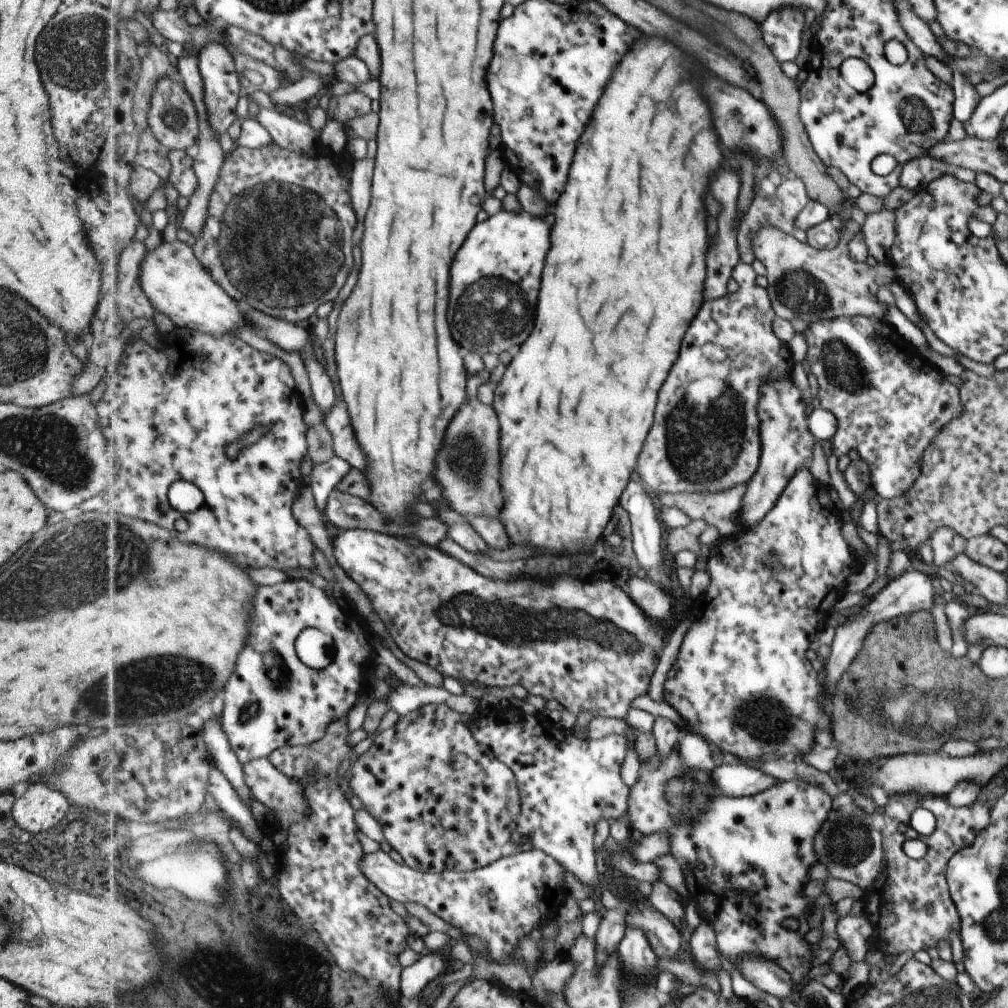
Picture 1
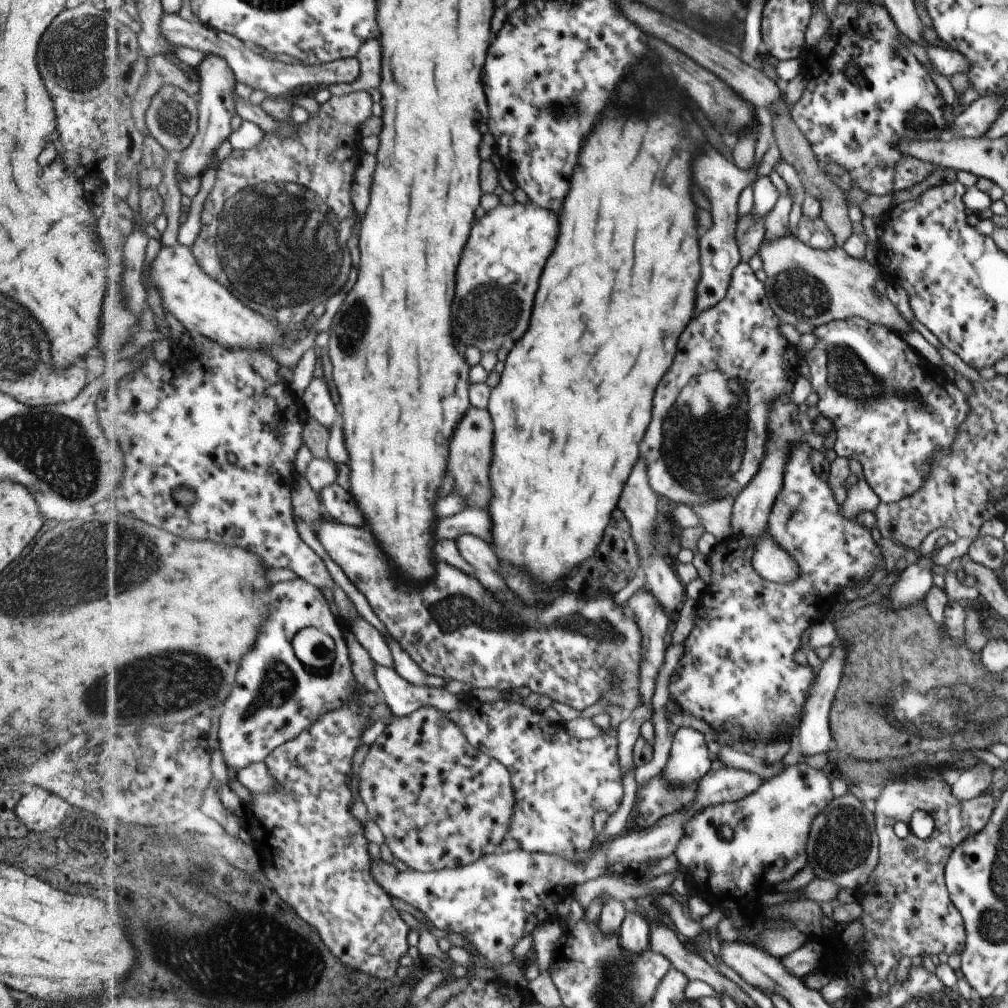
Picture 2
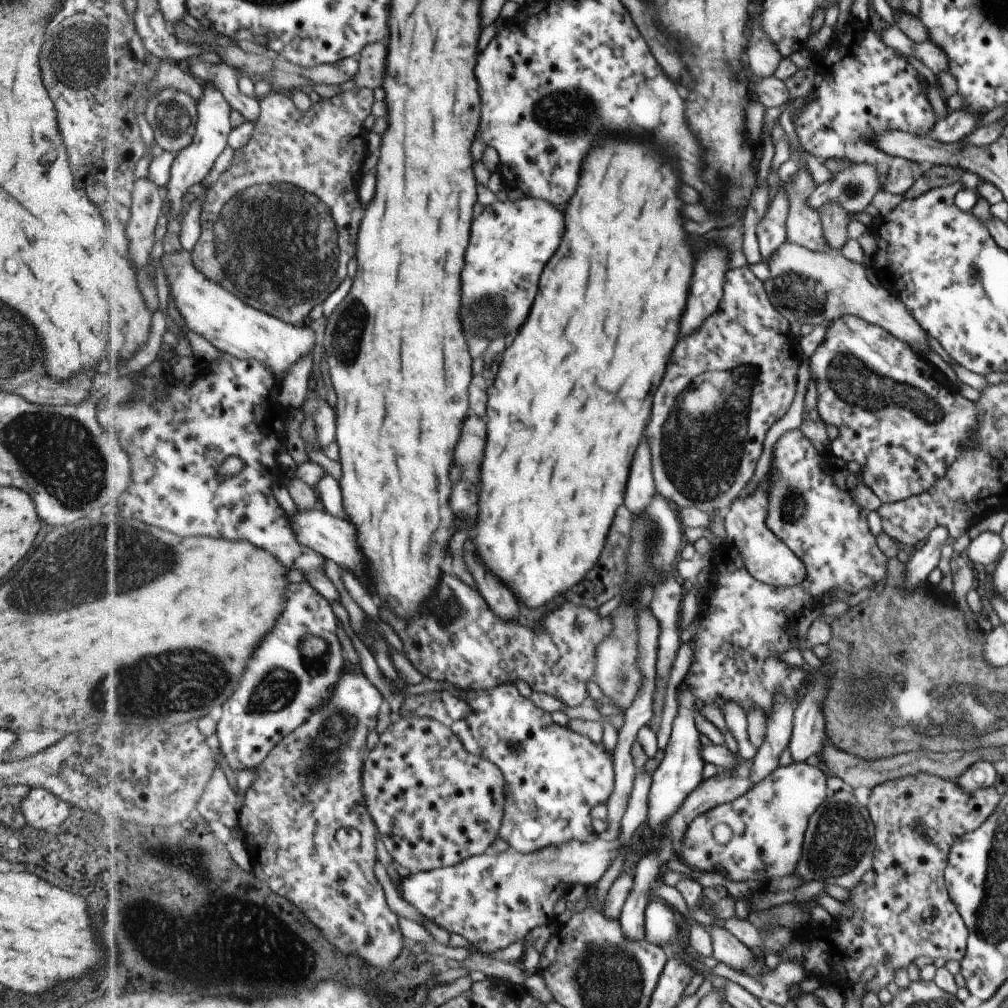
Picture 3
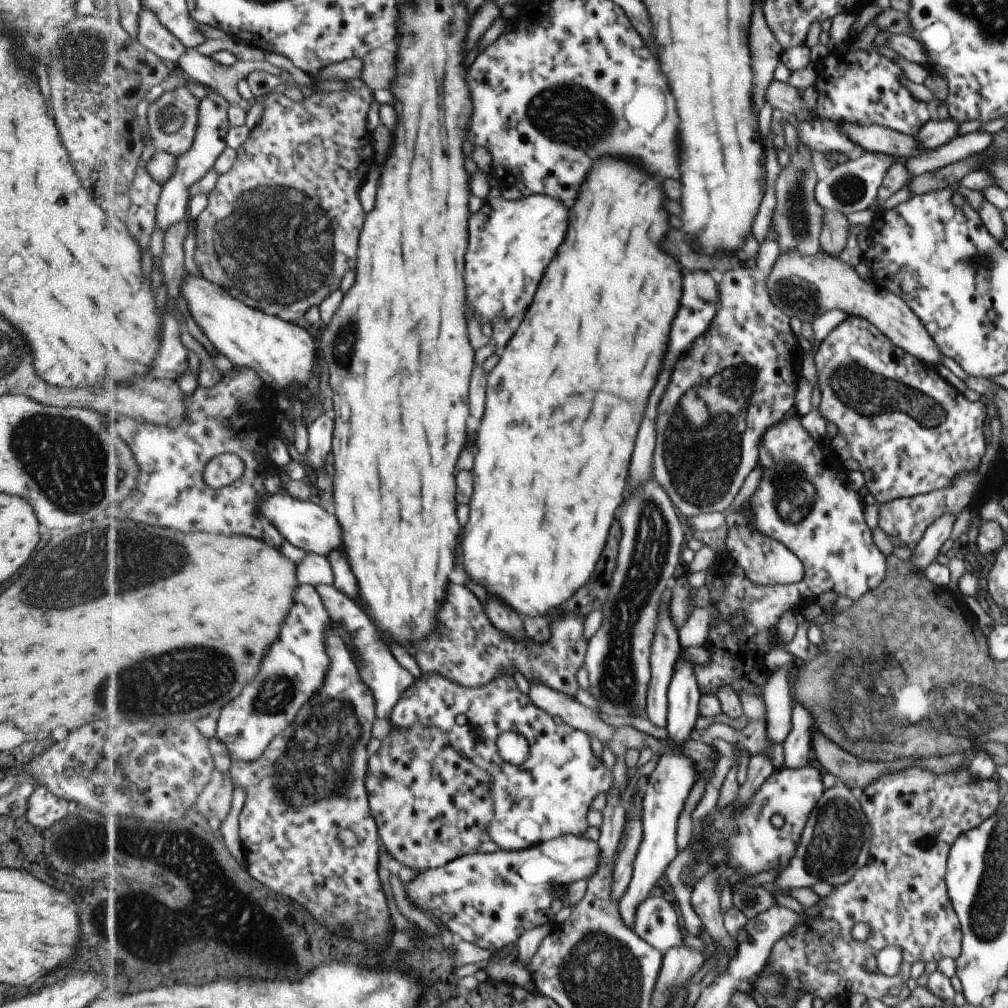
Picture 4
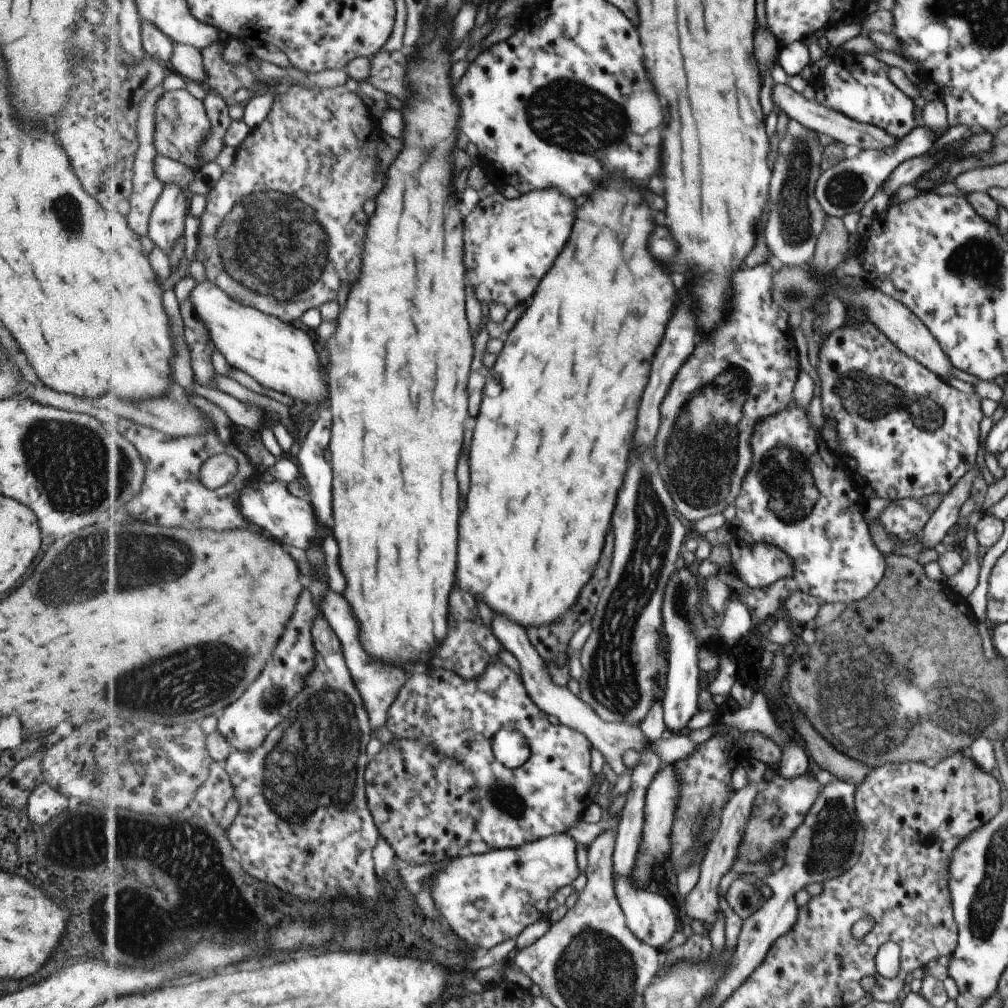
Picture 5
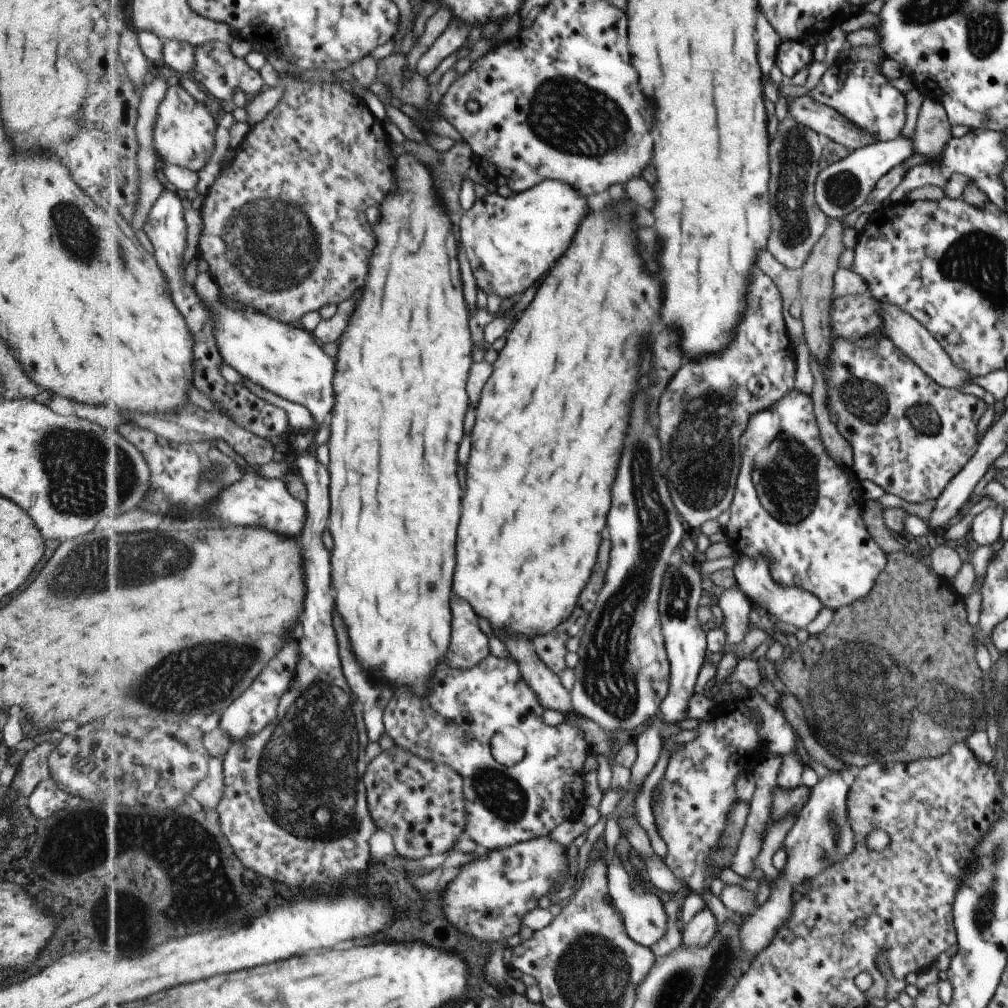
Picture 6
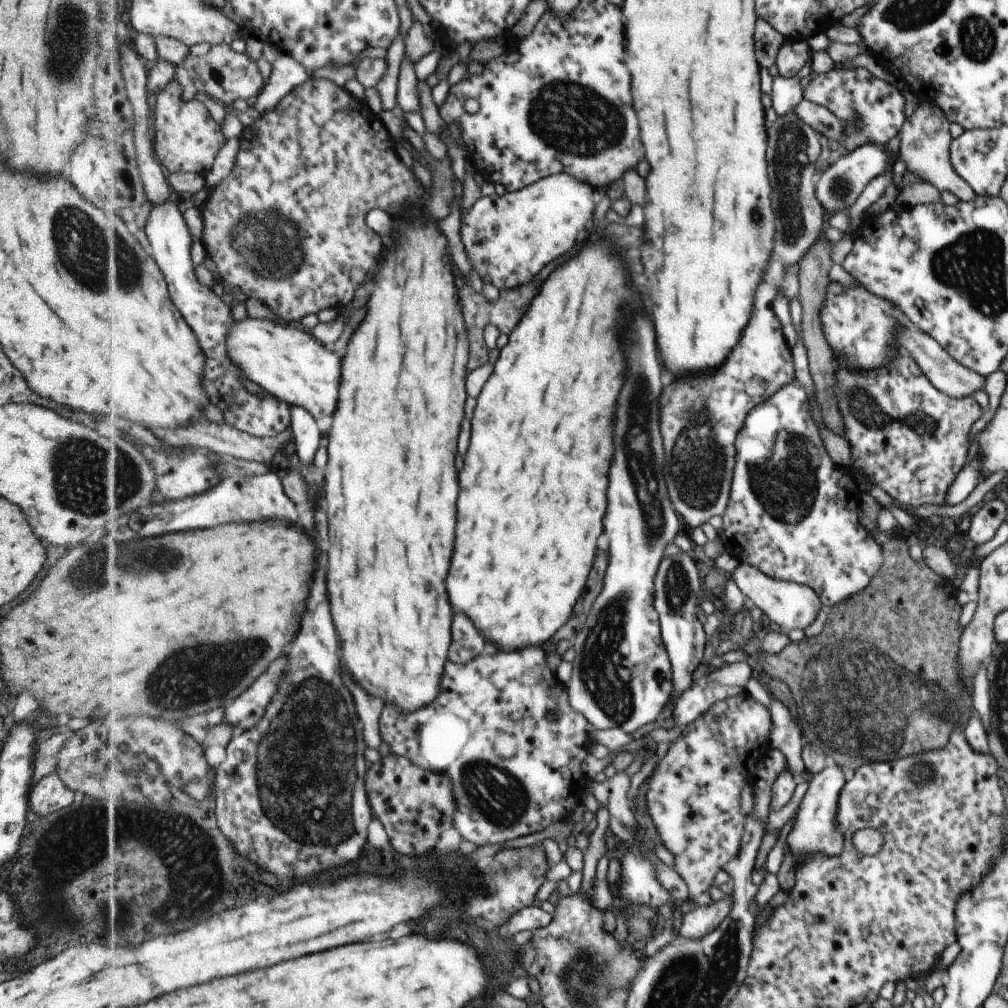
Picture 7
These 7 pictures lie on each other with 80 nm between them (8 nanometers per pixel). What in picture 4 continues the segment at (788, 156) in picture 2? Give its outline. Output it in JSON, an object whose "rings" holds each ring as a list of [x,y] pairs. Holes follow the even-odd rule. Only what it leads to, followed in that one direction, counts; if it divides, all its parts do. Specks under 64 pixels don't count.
{"rings":[[[825,209],[822,214],[819,242],[821,252],[838,256],[845,246],[848,237],[846,214],[838,210]]]}

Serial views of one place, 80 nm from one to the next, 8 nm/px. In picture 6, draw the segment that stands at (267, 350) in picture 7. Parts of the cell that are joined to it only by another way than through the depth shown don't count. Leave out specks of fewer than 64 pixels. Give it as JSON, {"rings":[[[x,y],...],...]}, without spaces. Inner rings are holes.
{"rings":[[[209,271],[198,274],[194,288],[205,305],[210,305],[216,321],[215,339],[226,365],[243,377],[285,400],[305,406],[317,423],[325,421],[335,406],[333,380],[337,362],[317,346],[306,329],[276,320],[254,309],[235,310],[219,298],[220,287]]]}

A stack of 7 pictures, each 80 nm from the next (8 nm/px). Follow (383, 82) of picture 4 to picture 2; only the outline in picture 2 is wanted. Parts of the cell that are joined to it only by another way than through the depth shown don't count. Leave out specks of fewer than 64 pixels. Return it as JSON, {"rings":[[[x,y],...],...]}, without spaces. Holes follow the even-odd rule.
{"rings":[[[371,39],[363,43],[359,54],[354,57],[361,64],[361,76],[357,79],[357,82],[338,82],[323,87],[330,92],[331,96],[366,91],[369,88],[379,90],[379,86],[381,86],[381,58],[383,58],[383,48],[381,48],[379,39]]]}

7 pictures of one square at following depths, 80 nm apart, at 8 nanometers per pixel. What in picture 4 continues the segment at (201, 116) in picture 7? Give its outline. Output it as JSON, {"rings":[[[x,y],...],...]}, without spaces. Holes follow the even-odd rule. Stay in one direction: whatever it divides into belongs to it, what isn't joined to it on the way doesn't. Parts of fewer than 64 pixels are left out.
{"rings":[[[180,87],[164,92],[156,99],[150,99],[147,104],[151,106],[151,110],[147,111],[151,148],[169,152],[176,157],[189,152],[194,147],[199,130],[199,110],[201,110],[199,98],[195,98],[187,88]]]}

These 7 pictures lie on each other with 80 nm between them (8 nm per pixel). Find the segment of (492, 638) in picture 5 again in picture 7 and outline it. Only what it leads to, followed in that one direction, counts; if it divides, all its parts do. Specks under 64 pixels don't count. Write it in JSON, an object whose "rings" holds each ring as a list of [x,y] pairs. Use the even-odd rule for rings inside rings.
{"rings":[[[463,612],[455,614],[455,640],[451,644],[451,660],[467,664],[489,651],[483,634],[475,628],[473,620]]]}

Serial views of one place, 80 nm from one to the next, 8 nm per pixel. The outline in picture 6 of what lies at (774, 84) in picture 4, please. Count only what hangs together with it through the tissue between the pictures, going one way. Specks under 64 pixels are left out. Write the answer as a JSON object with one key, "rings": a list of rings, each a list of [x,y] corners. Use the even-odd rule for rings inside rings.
{"rings":[[[807,95],[791,98],[787,102],[787,113],[801,126],[807,126],[816,134],[841,144],[846,149],[857,149],[876,142],[865,130],[859,130],[841,114],[831,108],[814,102]]]}

